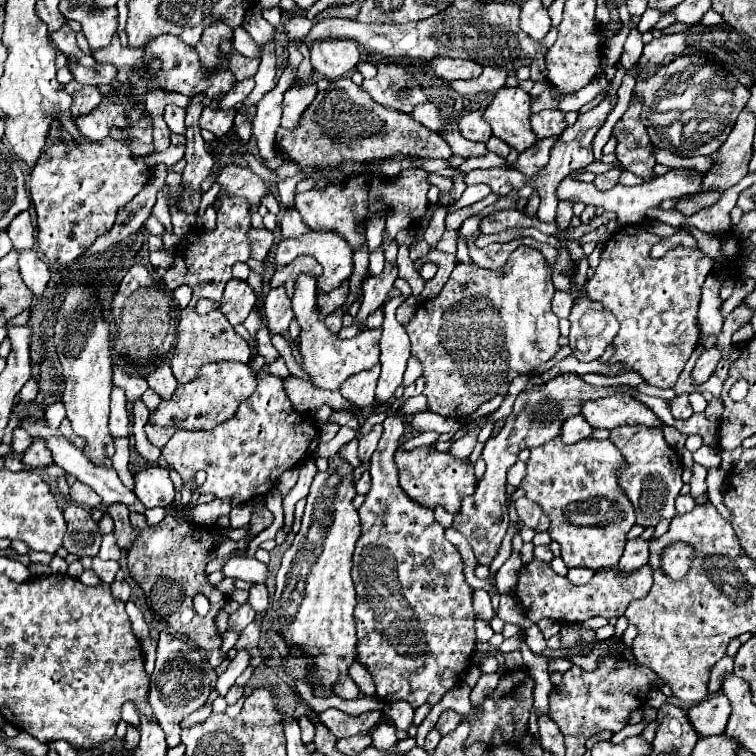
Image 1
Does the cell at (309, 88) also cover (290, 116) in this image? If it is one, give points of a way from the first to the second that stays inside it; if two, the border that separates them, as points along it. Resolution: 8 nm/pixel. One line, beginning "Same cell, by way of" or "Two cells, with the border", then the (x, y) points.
Same cell, by way of (300, 102)

